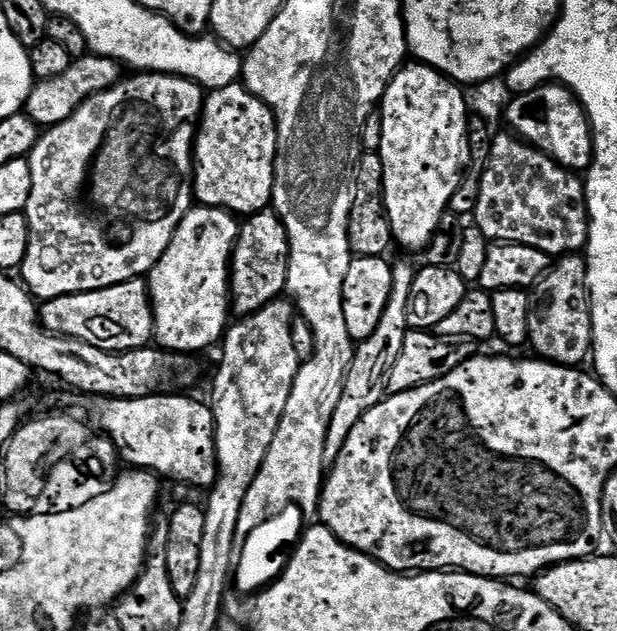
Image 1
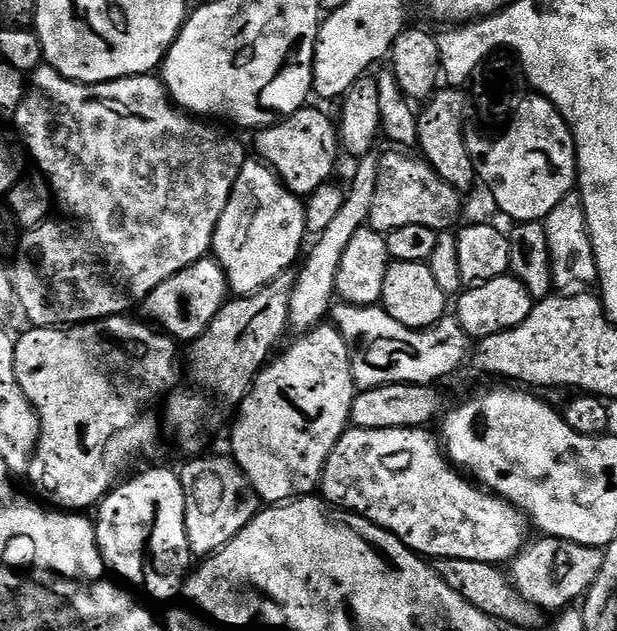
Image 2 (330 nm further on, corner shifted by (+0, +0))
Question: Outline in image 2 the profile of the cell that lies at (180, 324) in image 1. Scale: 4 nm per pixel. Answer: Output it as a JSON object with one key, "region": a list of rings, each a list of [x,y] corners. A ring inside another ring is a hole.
{"region":[[[245,159],[234,182],[234,190],[226,202],[226,210],[222,210],[222,218],[218,218],[210,249],[211,255],[220,264],[220,269],[228,279],[228,287],[233,297],[251,296],[259,288],[265,288],[270,281],[281,279],[287,273],[284,271],[301,259],[302,249],[305,247],[304,236],[306,237],[308,227],[304,217],[305,201],[288,187],[275,167],[269,166],[263,159],[255,159]]]}

